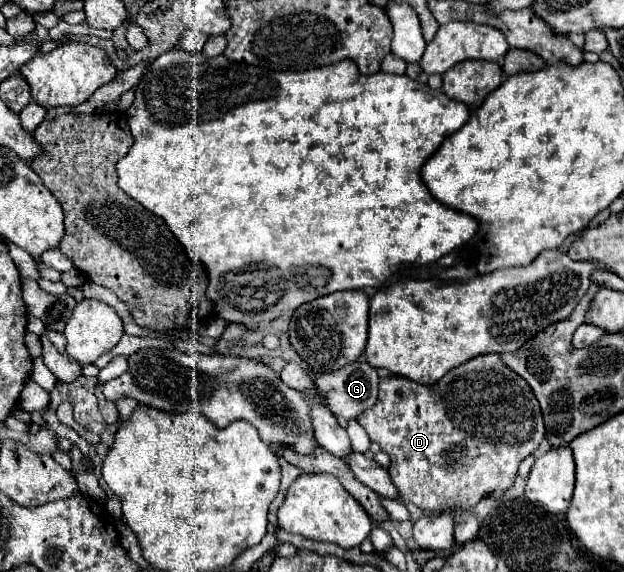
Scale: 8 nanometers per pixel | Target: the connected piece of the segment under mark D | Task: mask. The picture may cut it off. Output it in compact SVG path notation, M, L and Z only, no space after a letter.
M478 355L450 369L434 385L420 385L400 375L380 377L378 403L360 413L358 423L390 457L388 471L400 497L426 511L474 511L484 495L508 491L520 461L532 455L546 435L540 405L530 385L510 371L498 355Z

